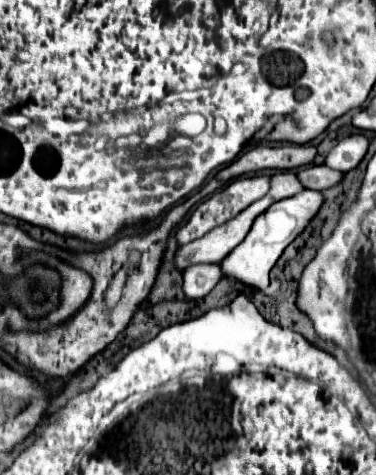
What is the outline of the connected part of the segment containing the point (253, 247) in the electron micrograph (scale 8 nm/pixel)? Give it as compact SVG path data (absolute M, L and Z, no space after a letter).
M302 190L300 194L280 200L276 204L272 204L264 214L260 214L254 224L252 230L248 232L246 240L232 250L232 254L228 254L228 258L224 258L224 262L220 262L222 270L226 276L232 276L248 286L254 286L258 290L268 288L268 274L272 270L272 266L276 264L276 260L282 256L284 248L304 232L304 228L308 226L308 222L318 214L320 206L324 202L322 192L318 190Z

